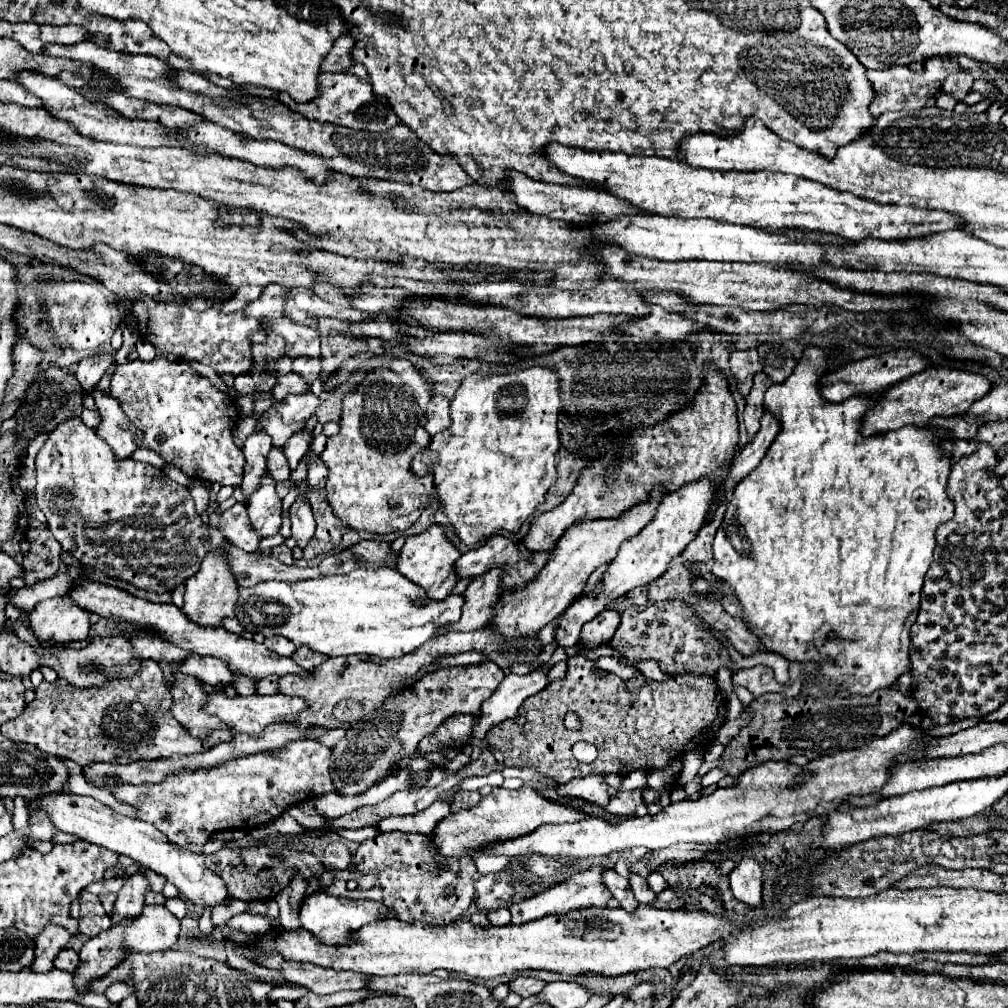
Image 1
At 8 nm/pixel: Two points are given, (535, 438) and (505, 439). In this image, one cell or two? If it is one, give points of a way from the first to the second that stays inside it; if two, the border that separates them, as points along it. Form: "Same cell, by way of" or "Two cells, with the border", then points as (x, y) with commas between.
Same cell, by way of (520, 440)

